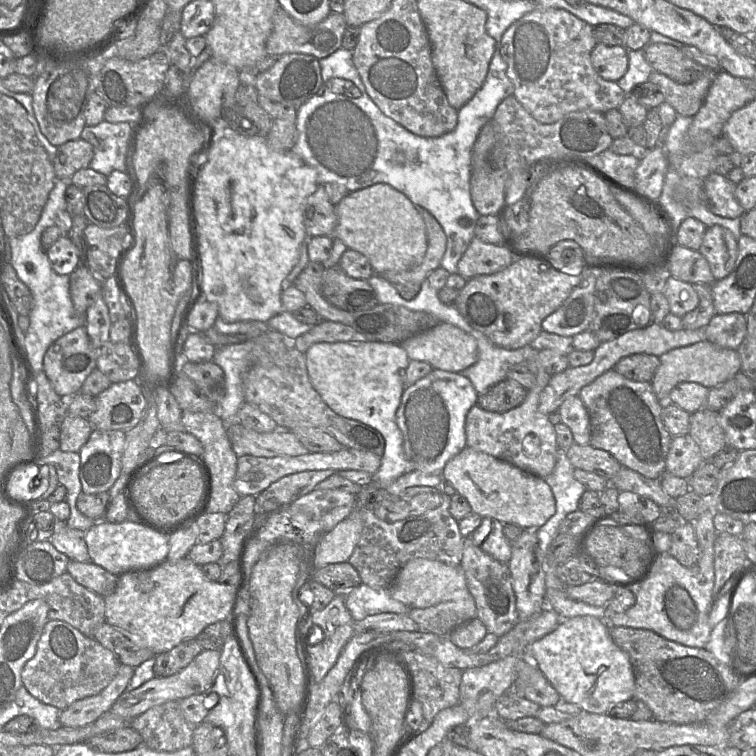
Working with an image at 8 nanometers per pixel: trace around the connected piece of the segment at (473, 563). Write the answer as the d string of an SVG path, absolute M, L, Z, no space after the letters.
M468 537L463 539L460 568L464 572L468 591L474 598L477 617L485 625L487 632L498 637L508 633L518 622L516 596L508 565L481 550Z

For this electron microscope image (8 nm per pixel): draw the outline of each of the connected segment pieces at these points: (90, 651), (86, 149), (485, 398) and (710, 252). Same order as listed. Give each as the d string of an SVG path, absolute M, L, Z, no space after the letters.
M49 620L34 657L21 671L21 679L33 697L64 710L82 698L101 692L111 682L120 664L115 654L95 639L85 636L65 621Z
M82 138L64 143L57 147L57 152L53 158L56 177L63 181L70 181L78 170L89 167L93 156L92 144Z
M505 379L478 395L477 405L490 412L507 412L522 404L527 394L520 384Z
M720 226L706 228L698 250L707 260L715 281L730 274L737 258L737 240L732 233Z

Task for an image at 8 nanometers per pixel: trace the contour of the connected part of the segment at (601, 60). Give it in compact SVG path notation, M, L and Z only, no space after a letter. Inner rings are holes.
M598 42L591 52L592 66L603 79L617 82L627 72L628 51L624 45L607 45Z

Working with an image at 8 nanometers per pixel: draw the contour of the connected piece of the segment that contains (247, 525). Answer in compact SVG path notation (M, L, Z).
M242 495L227 514L224 533L220 538L223 553L218 563L222 566L235 561L243 551L243 544L254 530L256 515L256 496Z

